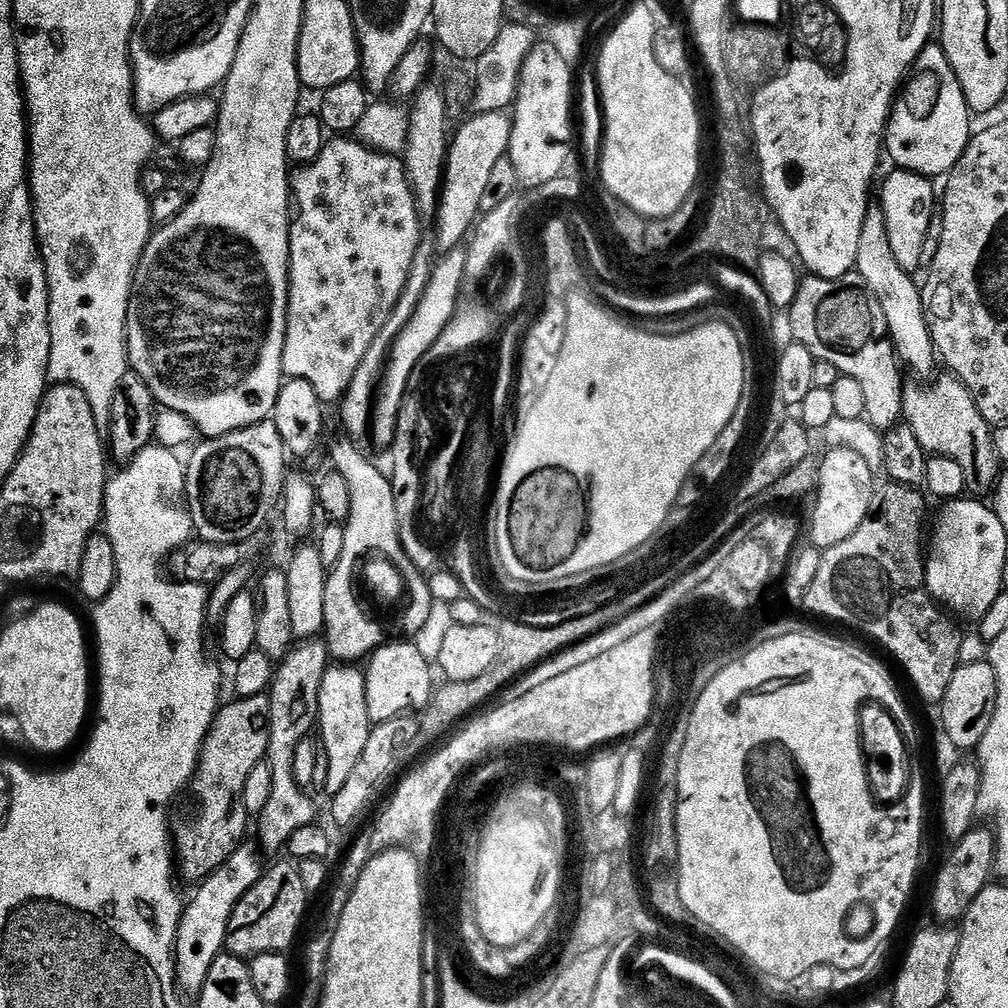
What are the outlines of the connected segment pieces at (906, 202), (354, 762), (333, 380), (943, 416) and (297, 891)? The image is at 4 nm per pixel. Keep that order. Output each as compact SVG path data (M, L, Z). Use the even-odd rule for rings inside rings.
M892 170L884 180L884 189L880 192L879 207L884 210L886 234L890 238L890 250L894 250L894 258L902 270L909 274L921 271L920 261L922 245L930 228L932 216L938 210L938 192L932 189L933 181L927 176L919 176L917 172Z
M329 666L322 678L320 715L318 717L319 743L322 745L322 784L329 797L334 797L350 782L350 774L360 764L362 750L366 750L373 722L366 710L364 672L356 666ZM324 743L324 748L323 744ZM325 760L325 764L324 764Z
M355 138L332 139L325 143L314 162L297 167L290 180L294 215L288 229L288 325L282 350L285 377L310 382L325 406L345 399L354 370L358 370L362 358L366 358L366 350L370 350L370 342L374 342L394 310L414 258L422 248L422 217L408 184L403 159L376 152Z
M943 374L933 384L923 388L920 384L904 384L904 397L902 398L903 423L914 430L918 442L922 442L925 453L932 456L945 456L954 458L966 470L972 468L976 471L976 480L980 484L995 485L998 479L998 461L996 452L992 449L992 432L982 418L970 390L961 380L951 374Z
M291 861L278 862L261 873L258 882L242 896L227 924L225 951L243 960L260 953L285 953L295 942L306 908L308 893L302 885L299 867Z

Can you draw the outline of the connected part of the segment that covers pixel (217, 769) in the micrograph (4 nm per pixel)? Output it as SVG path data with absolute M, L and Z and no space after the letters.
M267 695L245 696L233 699L233 704L225 703L212 719L204 744L200 748L200 759L196 761L196 770L179 801L175 814L170 820L170 835L174 845L174 864L188 880L199 882L214 870L218 870L230 858L230 854L241 847L244 831L250 828L250 813L242 806L242 789L250 770L258 766L268 755L268 719L270 702Z

